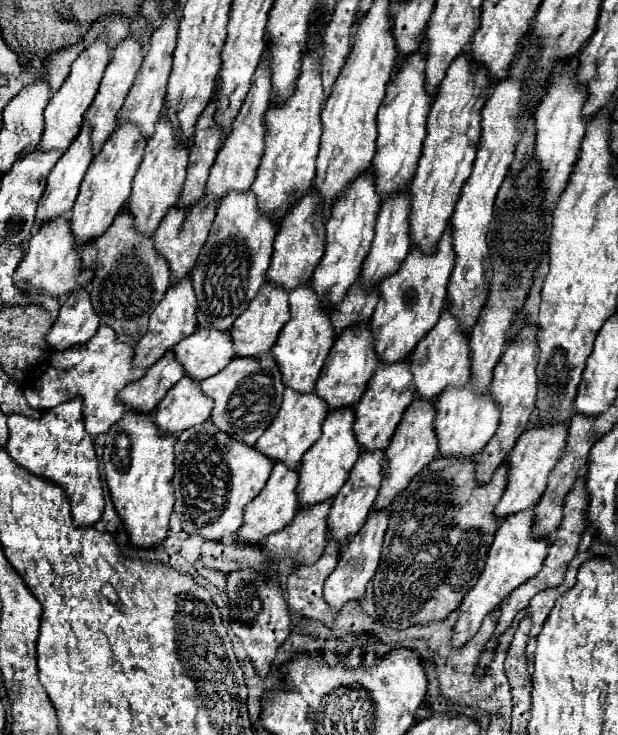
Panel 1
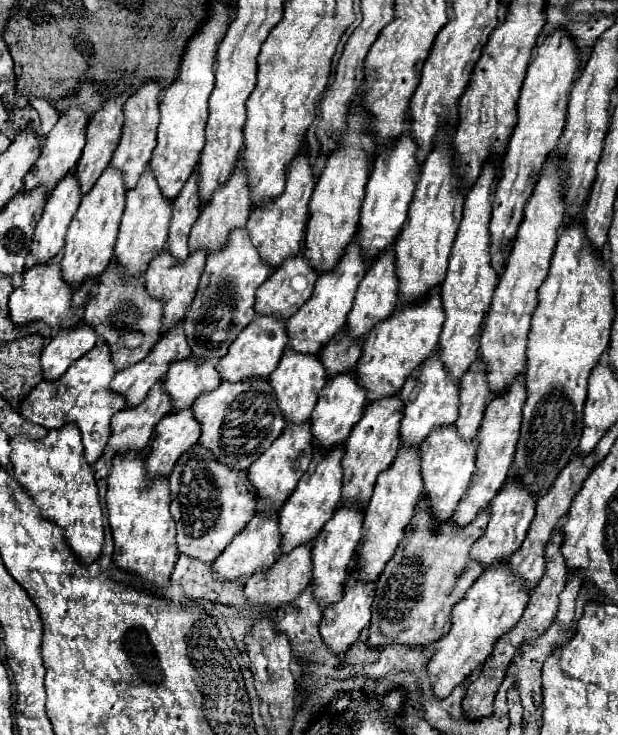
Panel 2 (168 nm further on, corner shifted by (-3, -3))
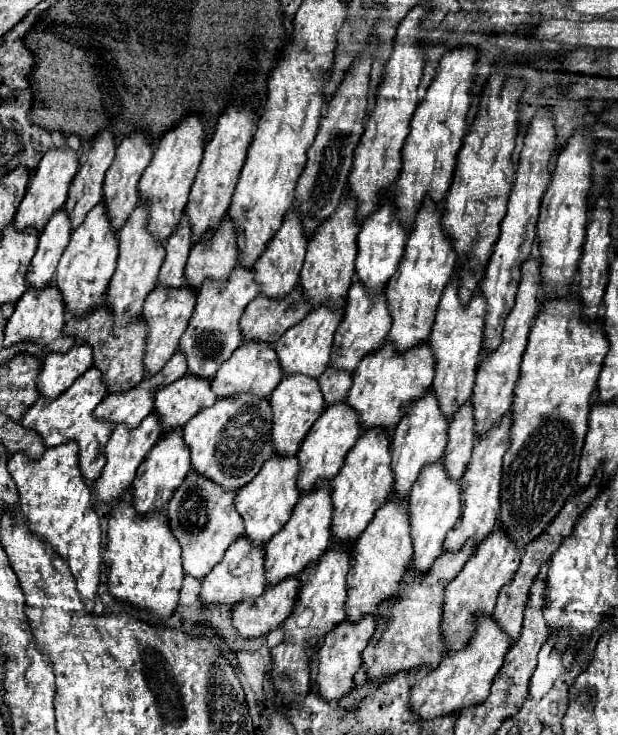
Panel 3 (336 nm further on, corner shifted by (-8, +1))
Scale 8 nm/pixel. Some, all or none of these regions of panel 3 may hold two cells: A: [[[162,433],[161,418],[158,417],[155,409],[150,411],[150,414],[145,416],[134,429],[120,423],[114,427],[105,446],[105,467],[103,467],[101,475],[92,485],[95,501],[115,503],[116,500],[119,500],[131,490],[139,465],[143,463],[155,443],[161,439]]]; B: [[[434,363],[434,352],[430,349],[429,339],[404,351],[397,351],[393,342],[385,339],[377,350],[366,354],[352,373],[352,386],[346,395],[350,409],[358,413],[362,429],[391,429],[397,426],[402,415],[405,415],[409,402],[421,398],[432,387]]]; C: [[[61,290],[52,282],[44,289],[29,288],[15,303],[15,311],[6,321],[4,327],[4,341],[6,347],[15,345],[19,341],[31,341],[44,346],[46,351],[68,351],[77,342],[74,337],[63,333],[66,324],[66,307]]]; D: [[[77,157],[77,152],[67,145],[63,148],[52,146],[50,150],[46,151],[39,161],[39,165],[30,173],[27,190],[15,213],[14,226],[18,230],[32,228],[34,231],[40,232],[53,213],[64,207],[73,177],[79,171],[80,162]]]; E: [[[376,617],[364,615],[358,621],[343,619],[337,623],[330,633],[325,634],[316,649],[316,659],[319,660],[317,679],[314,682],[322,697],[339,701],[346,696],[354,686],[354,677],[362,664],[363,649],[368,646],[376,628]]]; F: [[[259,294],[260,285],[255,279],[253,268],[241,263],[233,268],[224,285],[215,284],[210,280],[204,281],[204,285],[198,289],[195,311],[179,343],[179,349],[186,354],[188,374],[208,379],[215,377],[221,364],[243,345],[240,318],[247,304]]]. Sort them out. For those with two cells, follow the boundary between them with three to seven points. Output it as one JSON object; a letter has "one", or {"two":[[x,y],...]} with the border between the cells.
{"A":"one","B":"one","C":"one","D":"one","E":"one","F":"one"}

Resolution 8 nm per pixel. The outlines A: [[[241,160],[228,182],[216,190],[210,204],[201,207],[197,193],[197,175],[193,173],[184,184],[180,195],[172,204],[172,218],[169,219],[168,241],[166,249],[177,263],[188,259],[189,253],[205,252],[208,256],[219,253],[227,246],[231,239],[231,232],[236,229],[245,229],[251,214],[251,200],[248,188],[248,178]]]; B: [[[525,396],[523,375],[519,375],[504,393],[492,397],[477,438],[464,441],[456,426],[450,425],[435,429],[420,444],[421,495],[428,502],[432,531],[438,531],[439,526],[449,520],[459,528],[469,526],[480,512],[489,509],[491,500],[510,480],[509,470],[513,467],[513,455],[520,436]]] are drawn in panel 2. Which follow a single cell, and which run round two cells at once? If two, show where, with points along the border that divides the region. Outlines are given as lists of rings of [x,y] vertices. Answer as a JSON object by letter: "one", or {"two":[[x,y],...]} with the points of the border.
{"A":{"two":[[202,207],[190,228],[187,238],[189,252]]},"B":{"two":[[477,438],[473,473],[467,489],[459,499],[450,520]]}}

